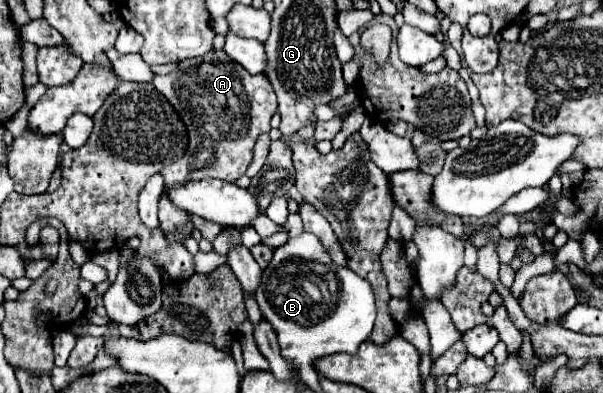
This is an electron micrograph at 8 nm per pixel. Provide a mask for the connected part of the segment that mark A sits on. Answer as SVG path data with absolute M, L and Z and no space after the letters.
M211 51L203 57L179 61L177 69L167 75L155 75L153 85L179 113L189 139L185 155L161 171L165 185L187 181L187 177L237 181L245 175L253 159L253 145L261 133L271 129L269 121L277 111L275 91L265 85L263 75L251 75L227 53Z

